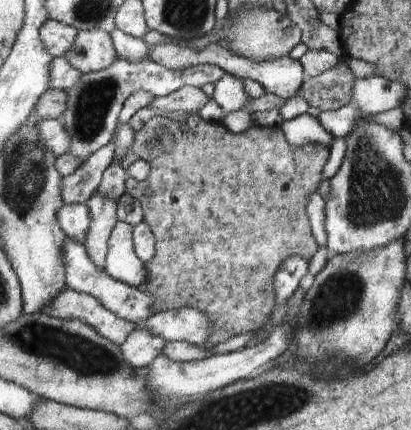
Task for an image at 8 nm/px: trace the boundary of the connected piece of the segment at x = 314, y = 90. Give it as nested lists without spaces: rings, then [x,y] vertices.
[[[345,57],[339,59],[340,65],[337,68],[307,78],[296,95],[321,112],[337,110],[352,103],[351,89],[355,77],[346,65]]]

